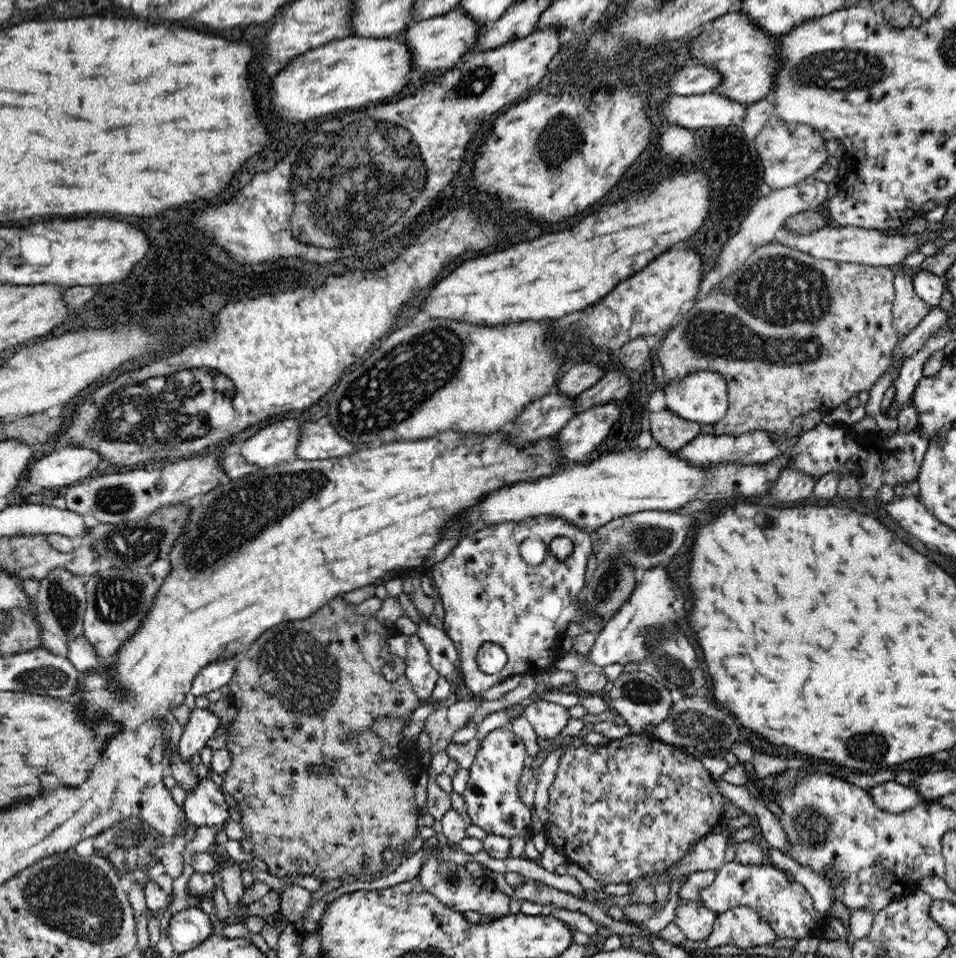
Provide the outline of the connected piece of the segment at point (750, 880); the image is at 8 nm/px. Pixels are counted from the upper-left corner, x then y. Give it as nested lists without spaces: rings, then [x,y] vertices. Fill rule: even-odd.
[[[730,832],[730,834],[725,835],[726,848],[724,850],[724,862],[726,864],[716,872],[715,879],[710,886],[699,890],[701,892],[701,901],[717,914],[737,906],[748,906],[757,913],[760,913],[760,917],[768,921],[768,924],[774,929],[778,938],[795,938],[796,940],[800,940],[801,938],[814,936],[812,934],[818,934],[816,920],[818,920],[819,914],[812,906],[812,899],[808,891],[804,889],[804,886],[795,881],[788,872],[780,870],[770,863],[750,865],[736,862],[735,850],[738,843],[730,841],[732,833]]]

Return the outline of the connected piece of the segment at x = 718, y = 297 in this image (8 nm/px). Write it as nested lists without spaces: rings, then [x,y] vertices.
[[[776,241],[767,243],[766,246],[760,245],[758,250],[754,250],[750,254],[750,258],[734,274],[730,274],[717,289],[708,293],[704,299],[697,300],[692,309],[687,314],[680,315],[676,323],[667,331],[664,342],[658,347],[657,356],[664,369],[664,384],[671,380],[687,377],[697,370],[716,371],[727,382],[729,404],[724,418],[714,424],[713,434],[739,435],[756,429],[756,431],[776,433],[776,436],[782,438],[782,432],[788,430],[792,420],[802,412],[798,408],[800,398],[802,398],[802,402],[820,400],[824,406],[830,406],[830,408],[842,406],[842,403],[846,402],[854,392],[863,393],[864,390],[872,390],[876,380],[890,368],[894,350],[900,342],[900,336],[896,333],[891,313],[895,299],[894,278],[895,269],[893,268],[815,258]]]

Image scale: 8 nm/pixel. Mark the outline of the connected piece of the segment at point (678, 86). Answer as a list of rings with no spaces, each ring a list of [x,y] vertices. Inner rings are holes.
[[[686,66],[680,70],[672,69],[669,73],[668,88],[672,94],[680,96],[692,96],[694,94],[704,94],[713,92],[714,88],[720,84],[720,73],[706,66]]]

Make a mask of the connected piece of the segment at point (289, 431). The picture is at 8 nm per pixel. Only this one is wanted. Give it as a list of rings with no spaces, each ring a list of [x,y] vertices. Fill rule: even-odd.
[[[294,418],[262,426],[245,440],[240,453],[248,463],[256,464],[262,469],[292,462],[296,458],[296,446],[300,440],[298,432],[302,423]]]

